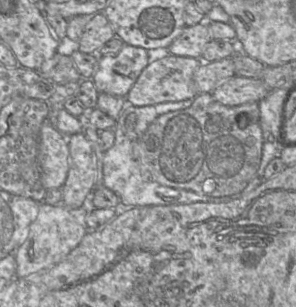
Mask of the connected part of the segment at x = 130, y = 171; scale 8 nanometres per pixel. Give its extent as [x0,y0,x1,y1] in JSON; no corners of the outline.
[103,99,263,206]

